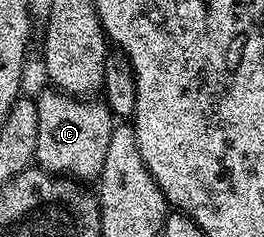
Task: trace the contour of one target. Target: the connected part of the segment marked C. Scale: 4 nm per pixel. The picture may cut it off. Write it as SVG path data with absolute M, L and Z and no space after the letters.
M49 89L42 96L37 96L36 102L38 105L38 147L34 151L34 157L37 166L41 167L43 171L55 176L55 177L69 177L75 181L87 181L86 179L91 179L91 181L97 180L102 174L104 169L104 156L108 154L108 141L112 137L116 126L116 120L114 114L109 111L106 107L105 102L97 101L98 103L93 103L95 100L90 97L75 97L73 95L64 95L61 91L57 89Z

